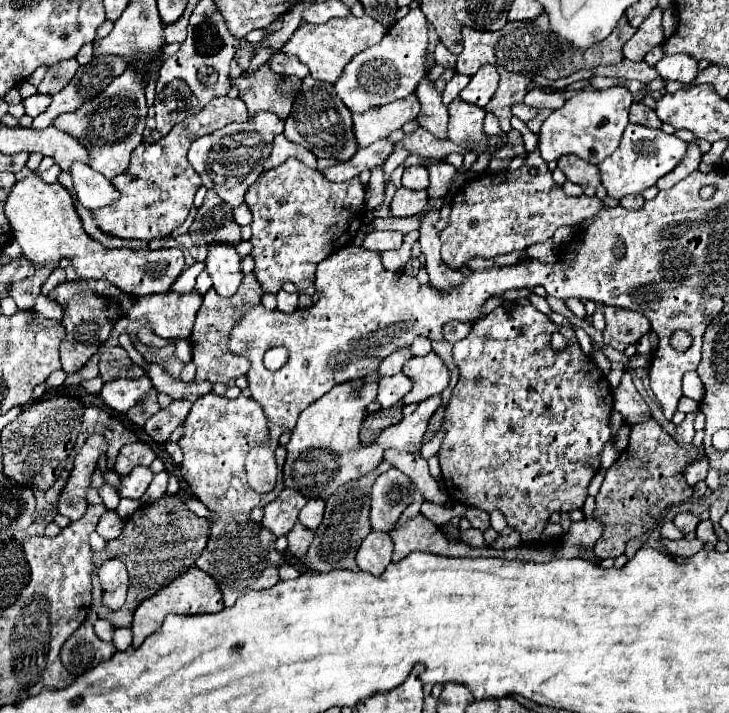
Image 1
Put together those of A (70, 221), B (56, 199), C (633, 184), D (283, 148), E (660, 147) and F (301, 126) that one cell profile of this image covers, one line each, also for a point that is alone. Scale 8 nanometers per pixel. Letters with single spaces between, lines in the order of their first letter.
A B
C E
D
F

